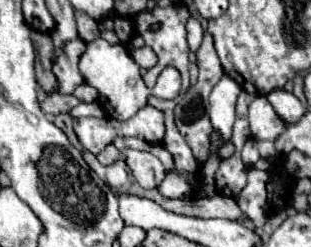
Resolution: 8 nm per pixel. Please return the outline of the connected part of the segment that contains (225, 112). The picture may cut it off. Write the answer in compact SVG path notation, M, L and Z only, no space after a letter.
M223 75L219 79L219 83L213 87L211 97L209 97L209 103L211 103L209 115L211 115L213 129L217 133L221 133L225 139L225 143L219 151L221 159L227 159L235 151L233 143L229 139L231 139L233 121L235 121L235 101L237 101L239 93L241 93L241 87L229 75Z

